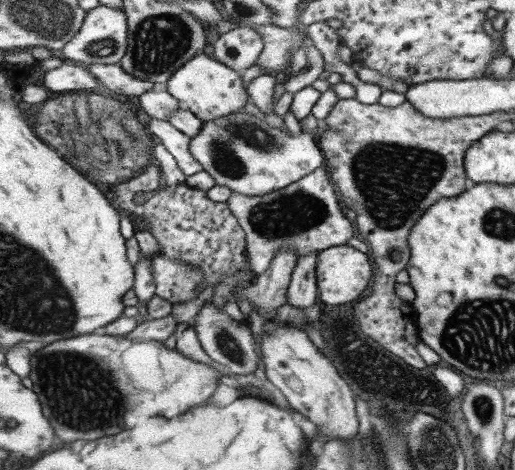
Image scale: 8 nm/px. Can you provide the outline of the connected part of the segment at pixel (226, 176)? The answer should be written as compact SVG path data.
M243 112L219 117L216 121L205 121L201 133L191 139L191 154L205 166L205 171L215 179L216 185L227 186L246 196L261 196L289 187L325 166L327 161L320 145L317 145L317 140L315 131L292 135L284 128L271 127L264 120L257 119L257 116Z

